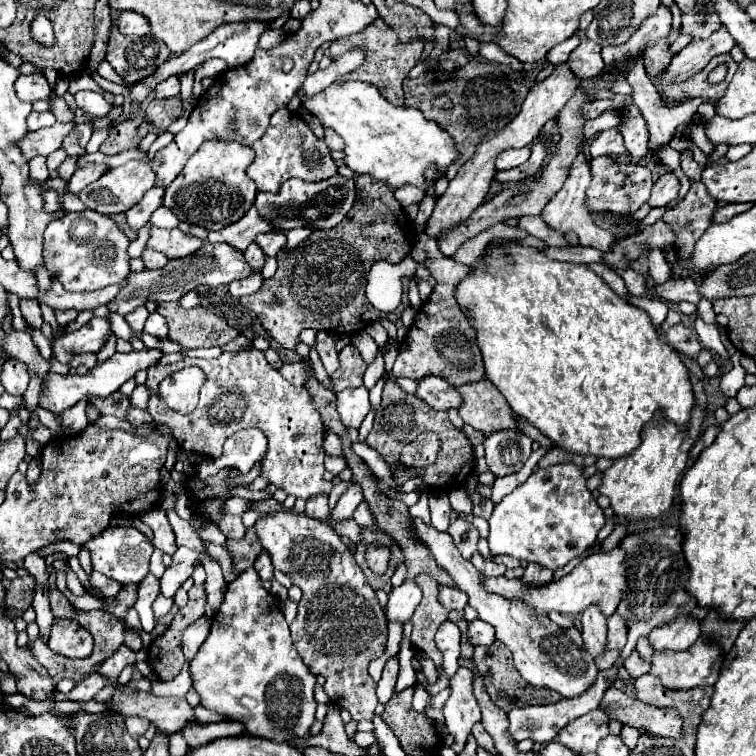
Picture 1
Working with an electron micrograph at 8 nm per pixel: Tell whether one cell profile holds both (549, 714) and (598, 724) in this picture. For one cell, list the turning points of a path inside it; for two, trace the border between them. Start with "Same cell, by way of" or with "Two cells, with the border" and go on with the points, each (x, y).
Two cells, with the border (555, 740), (560, 729), (567, 726), (572, 719), (577, 719), (599, 708)

